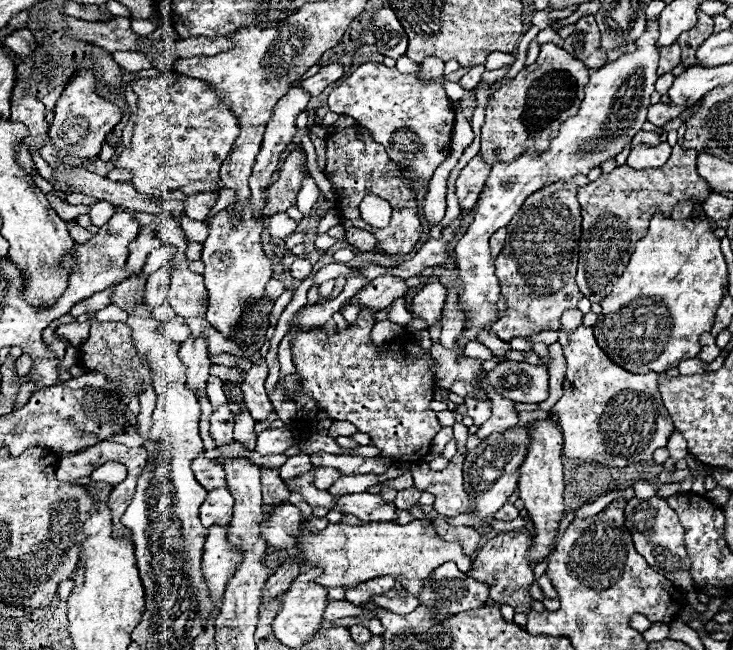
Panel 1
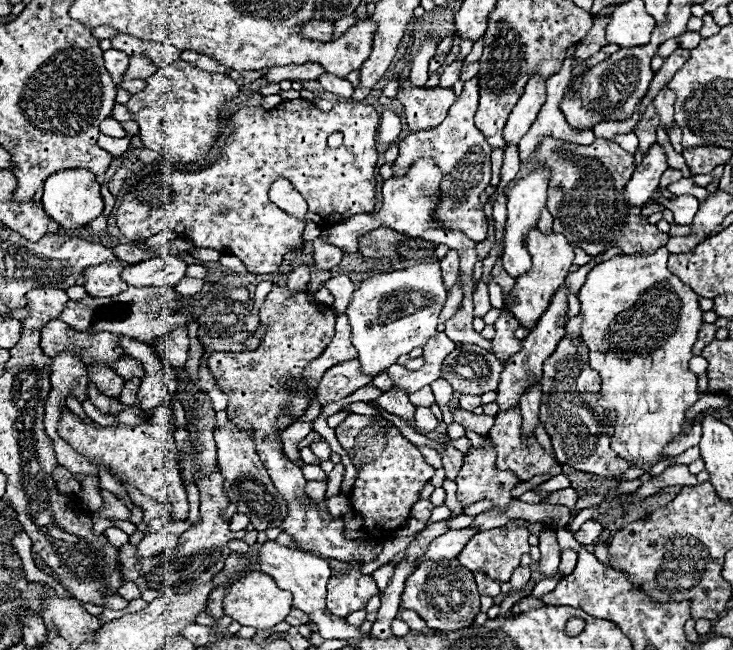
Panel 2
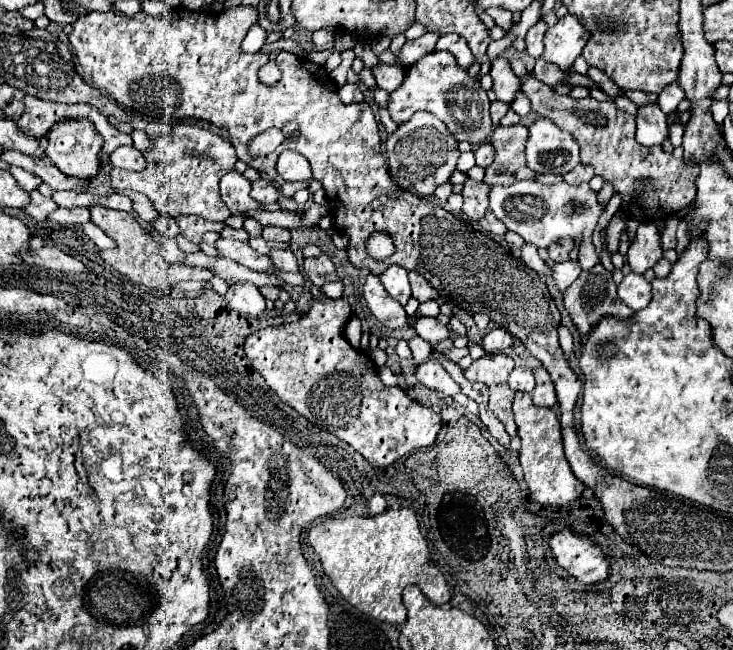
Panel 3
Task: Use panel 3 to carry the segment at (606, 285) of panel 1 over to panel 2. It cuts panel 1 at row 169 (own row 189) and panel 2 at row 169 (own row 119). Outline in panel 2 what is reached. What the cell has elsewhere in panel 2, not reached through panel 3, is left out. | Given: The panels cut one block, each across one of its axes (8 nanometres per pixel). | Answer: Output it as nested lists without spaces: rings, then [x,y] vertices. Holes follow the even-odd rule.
[[[544,136],[536,148],[536,160],[548,168],[548,210],[554,216],[554,232],[564,234],[572,246],[584,248],[590,256],[596,256],[612,246],[624,250],[624,254],[652,254],[656,248],[668,242],[668,234],[650,226],[640,218],[640,210],[626,210],[622,188],[632,178],[634,156],[618,148],[616,142],[596,138],[590,146],[578,146],[560,138]],[[620,150],[620,156],[618,156]],[[576,190],[576,204],[562,204]],[[626,222],[626,226],[624,226]]]

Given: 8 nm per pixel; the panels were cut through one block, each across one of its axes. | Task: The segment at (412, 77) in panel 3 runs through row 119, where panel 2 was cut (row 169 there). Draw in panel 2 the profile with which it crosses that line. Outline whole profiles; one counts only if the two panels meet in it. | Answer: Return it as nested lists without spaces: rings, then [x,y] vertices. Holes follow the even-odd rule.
[[[472,78],[464,84],[462,96],[454,102],[446,120],[440,126],[436,126],[432,130],[422,130],[422,132],[410,134],[398,144],[400,154],[398,154],[392,170],[394,170],[394,176],[404,176],[404,172],[408,172],[408,168],[416,160],[432,158],[442,172],[440,206],[436,206],[436,210],[432,214],[434,222],[448,230],[460,230],[474,242],[484,242],[486,232],[488,232],[488,222],[486,222],[486,216],[480,206],[480,194],[490,184],[490,152],[492,152],[492,148],[484,140],[484,134],[474,126],[476,108],[478,108],[478,82],[476,82],[476,78]]]

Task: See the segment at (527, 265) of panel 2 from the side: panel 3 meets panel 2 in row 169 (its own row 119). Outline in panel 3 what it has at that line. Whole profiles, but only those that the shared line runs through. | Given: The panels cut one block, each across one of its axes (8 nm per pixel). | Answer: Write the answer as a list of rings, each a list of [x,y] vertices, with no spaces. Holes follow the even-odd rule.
[[[546,118],[530,124],[526,142],[528,166],[538,174],[566,174],[580,162],[580,146],[572,134],[562,132]]]

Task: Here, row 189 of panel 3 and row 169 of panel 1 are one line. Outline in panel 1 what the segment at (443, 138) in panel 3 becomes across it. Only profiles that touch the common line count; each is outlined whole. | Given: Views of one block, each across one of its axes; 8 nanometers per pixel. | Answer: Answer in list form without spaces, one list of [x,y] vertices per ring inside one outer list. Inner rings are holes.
[[[428,56],[418,68],[422,80],[418,74],[402,74],[396,68],[366,62],[330,92],[328,106],[336,114],[352,116],[360,128],[372,132],[372,138],[386,148],[386,154],[406,172],[406,178],[426,188],[434,170],[450,154],[454,108],[442,84],[444,62]]]

